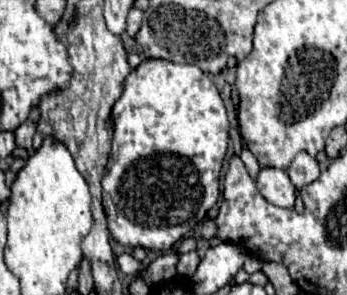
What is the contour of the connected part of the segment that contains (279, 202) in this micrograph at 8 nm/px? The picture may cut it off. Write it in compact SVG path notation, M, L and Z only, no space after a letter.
M261 168L259 176L255 178L259 192L275 206L293 208L297 200L297 190L291 184L289 176L277 168Z

